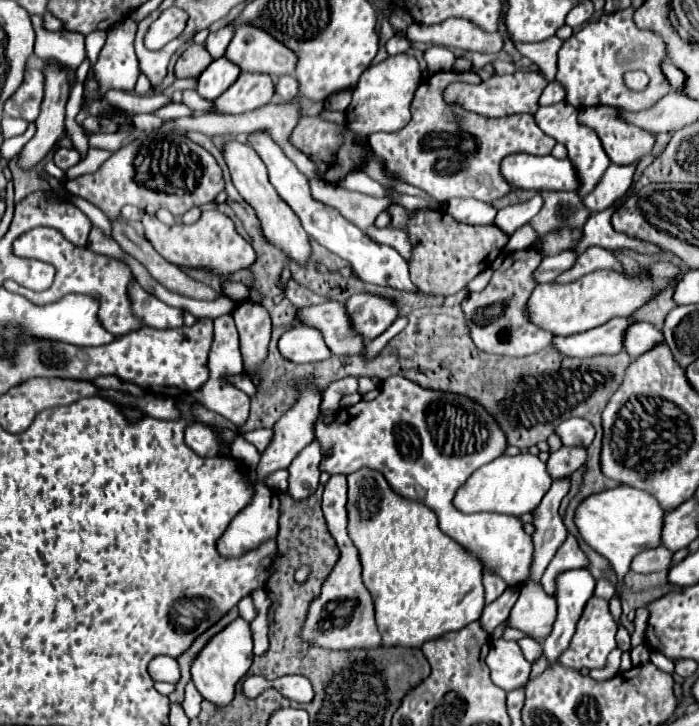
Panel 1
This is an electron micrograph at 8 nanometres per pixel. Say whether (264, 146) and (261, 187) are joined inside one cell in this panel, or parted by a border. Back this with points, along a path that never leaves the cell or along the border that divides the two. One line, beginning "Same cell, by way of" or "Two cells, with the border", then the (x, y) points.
Two cells, with the border (244, 140), (261, 157), (261, 160), (263, 160), (267, 167), (271, 184), (275, 187), (277, 194), (289, 204), (292, 211), (299, 217), (301, 225)

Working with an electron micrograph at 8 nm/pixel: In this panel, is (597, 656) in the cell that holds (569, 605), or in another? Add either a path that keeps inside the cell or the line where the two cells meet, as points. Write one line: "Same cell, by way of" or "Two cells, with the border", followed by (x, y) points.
Two cells, with the border (560, 665), (559, 658), (568, 650), (568, 645), (571, 645), (572, 637), (576, 632), (576, 623), (579, 623), (588, 599), (591, 599), (594, 595)

